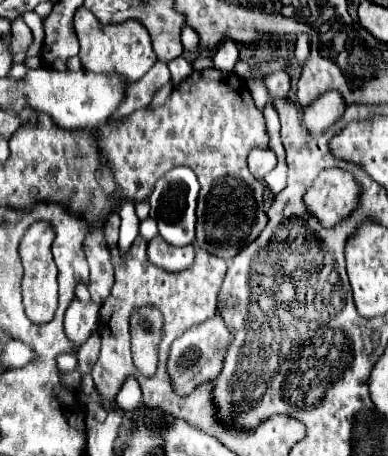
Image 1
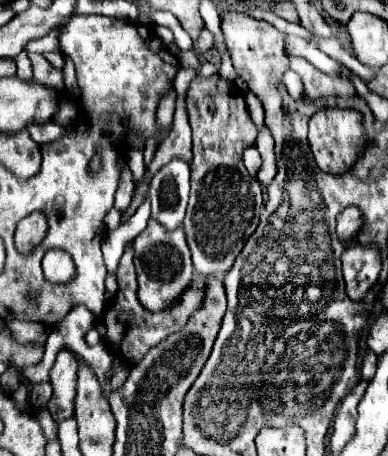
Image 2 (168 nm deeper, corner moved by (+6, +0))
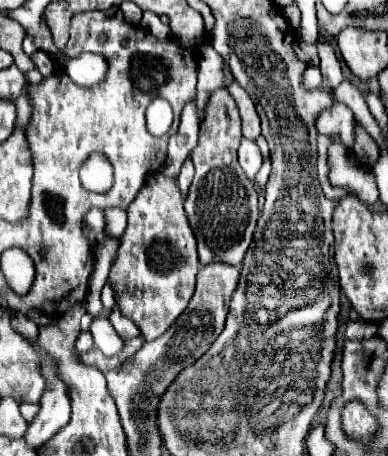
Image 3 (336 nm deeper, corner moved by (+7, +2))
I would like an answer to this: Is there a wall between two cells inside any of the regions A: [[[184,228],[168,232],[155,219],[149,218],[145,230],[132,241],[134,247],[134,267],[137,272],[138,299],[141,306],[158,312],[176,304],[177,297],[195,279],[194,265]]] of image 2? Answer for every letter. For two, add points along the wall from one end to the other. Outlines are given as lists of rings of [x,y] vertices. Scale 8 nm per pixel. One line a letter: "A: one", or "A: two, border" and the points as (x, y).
A: one

